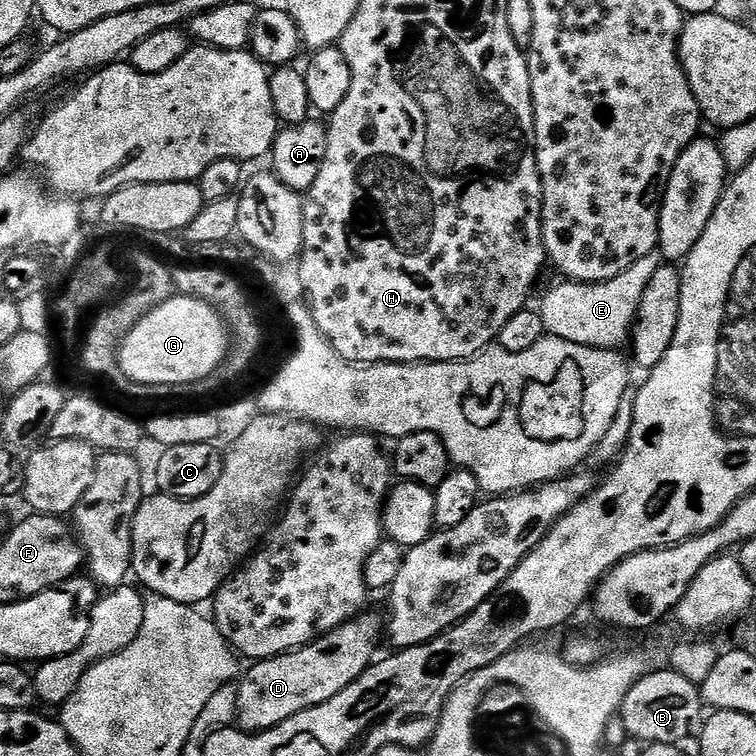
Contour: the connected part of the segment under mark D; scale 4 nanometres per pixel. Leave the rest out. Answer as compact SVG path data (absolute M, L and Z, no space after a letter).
M365 610L326 635L311 640L306 646L255 661L252 669L238 680L235 723L243 731L253 734L269 732L274 726L286 722L286 718L302 714L302 710L330 702L334 694L342 694L342 690L346 690L346 686L350 686L350 682L359 678L377 659L376 647L385 632L386 624L381 613L379 616L376 612Z

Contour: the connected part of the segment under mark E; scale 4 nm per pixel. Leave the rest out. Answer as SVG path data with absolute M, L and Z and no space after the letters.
M656 252L638 258L634 266L622 270L614 278L597 284L577 284L559 282L540 300L538 311L544 331L548 336L556 336L566 342L574 342L591 348L619 349L620 343L629 339L633 324L636 323L638 302L642 302L642 293L646 290L654 270L662 263Z

